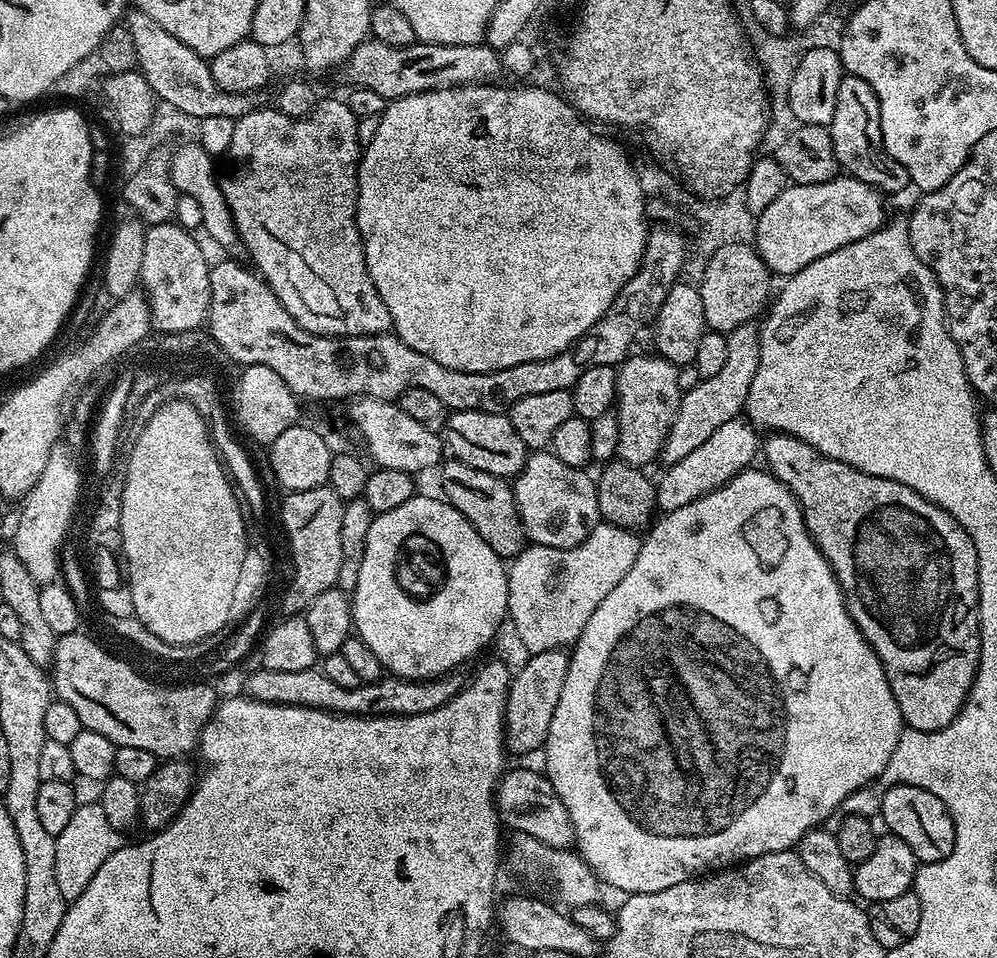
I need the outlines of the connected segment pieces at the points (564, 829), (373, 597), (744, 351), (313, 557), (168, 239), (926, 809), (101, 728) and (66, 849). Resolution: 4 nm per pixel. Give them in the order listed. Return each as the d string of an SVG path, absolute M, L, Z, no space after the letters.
M519 766L509 767L496 783L495 802L496 811L500 813L500 823L505 829L513 828L513 833L538 838L538 842L548 848L568 850L573 847L576 835L570 814L545 773Z
M411 496L402 506L395 510L379 513L370 526L370 534L366 534L366 554L362 554L362 570L358 570L358 586L350 593L352 602L352 622L355 635L359 636L374 654L378 654L378 662L391 675L400 676L403 680L432 680L435 676L444 676L447 672L457 671L467 660L472 660L492 639L500 628L500 623L505 623L508 615L508 574L505 561L486 542L482 542L482 534L466 522L464 515L447 500L436 496Z
M755 323L743 324L727 333L727 337L728 353L721 372L714 374L714 378L699 379L696 385L681 395L678 414L666 434L658 457L661 465L682 462L682 458L686 458L686 454L691 454L693 450L698 450L698 446L702 446L702 442L706 442L710 434L716 433L721 426L726 426L726 422L737 419L745 411L750 382L754 382L754 374L758 370L760 329Z
M330 487L315 488L314 490L302 490L301 492L289 492L283 497L284 505L280 508L280 520L284 523L284 532L288 535L288 540L292 543L292 568L296 573L292 576L292 585L288 588L288 593L284 596L284 612L288 614L300 614L307 609L310 602L314 602L314 598L318 598L318 594L322 594L322 590L336 587L336 579L338 578L338 570L342 570L342 510L345 501L338 498L338 494L334 494L334 490Z
M167 222L165 224L153 224L148 228L146 234L146 247L142 253L142 270L140 271L140 284L146 286L147 295L150 297L150 303L152 306L152 323L157 333L172 333L180 331L192 331L199 329L201 325L208 319L208 307L210 306L210 265L206 258L203 256L203 252L200 249L201 241L195 240L193 233L183 227L183 225L177 222Z
M909 784L890 786L884 791L884 797L880 799L878 816L879 819L884 819L884 824L888 827L885 829L891 835L902 838L902 842L906 842L906 846L910 846L910 850L914 850L920 864L933 864L952 853L954 848L954 822L946 810L946 806L942 806L942 798L930 794L930 790L922 790L918 786L910 786Z
M77 630L59 637L50 665L50 683L55 695L71 706L78 714L81 728L94 730L110 738L117 748L134 746L141 750L150 750L161 761L184 758L188 751L195 749L200 742L200 735L211 718L218 703L218 695L208 684L155 684L144 676L139 676L124 660L119 660L112 652L107 652L96 640L83 636Z
M99 802L77 806L66 830L62 830L62 834L55 838L54 879L58 882L58 890L65 902L78 898L78 894L90 886L90 878L98 874L102 862L106 862L106 858L110 858L110 854L114 854L114 850L122 844L121 833L110 824Z

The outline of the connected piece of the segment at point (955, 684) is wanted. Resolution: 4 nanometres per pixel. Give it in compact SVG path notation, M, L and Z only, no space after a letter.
M778 432L767 437L764 444L764 456L768 459L767 467L772 475L777 476L781 482L796 495L800 509L806 522L806 530L812 535L813 542L818 550L828 559L828 565L836 572L836 580L844 592L844 601L852 621L866 638L866 642L878 654L884 667L886 678L890 682L890 690L894 690L894 702L898 702L898 710L902 714L905 725L914 730L923 732L940 732L959 714L964 699L972 688L972 683L978 670L980 661L980 595L978 594L978 554L970 534L962 530L962 526L946 510L934 506L922 494L910 490L910 486L902 486L902 482L894 482L890 478L878 478L874 474L866 474L846 462L838 462L834 458L824 456L816 448L798 438Z

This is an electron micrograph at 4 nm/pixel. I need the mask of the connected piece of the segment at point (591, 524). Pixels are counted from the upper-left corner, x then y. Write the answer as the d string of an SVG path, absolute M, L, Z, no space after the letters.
M536 450L529 455L520 475L515 477L512 493L516 495L516 505L525 537L531 543L551 548L573 548L582 543L596 529L596 525L601 523L596 480L588 477L586 473L584 468L566 466L566 462L562 462L550 450Z

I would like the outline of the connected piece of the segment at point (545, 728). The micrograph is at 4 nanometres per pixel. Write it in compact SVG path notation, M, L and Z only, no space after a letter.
M555 648L537 656L529 655L528 661L520 669L515 669L504 707L504 743L509 753L519 754L544 747L562 686L566 683L568 658L569 653L565 649Z

